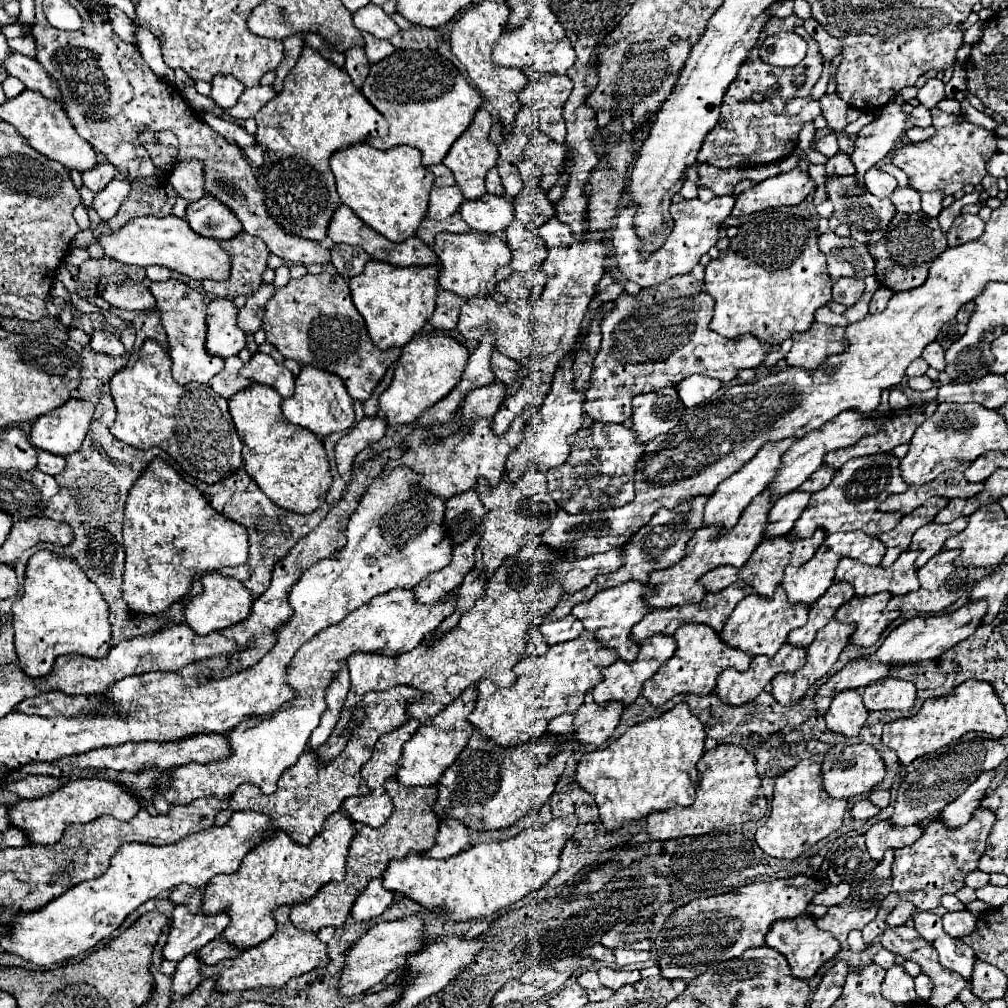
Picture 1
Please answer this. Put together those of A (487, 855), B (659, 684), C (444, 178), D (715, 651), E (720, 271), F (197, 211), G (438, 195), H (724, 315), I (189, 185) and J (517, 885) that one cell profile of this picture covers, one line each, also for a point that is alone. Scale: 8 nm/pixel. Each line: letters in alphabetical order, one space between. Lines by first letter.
A J
B D
C
E H
F
G
I

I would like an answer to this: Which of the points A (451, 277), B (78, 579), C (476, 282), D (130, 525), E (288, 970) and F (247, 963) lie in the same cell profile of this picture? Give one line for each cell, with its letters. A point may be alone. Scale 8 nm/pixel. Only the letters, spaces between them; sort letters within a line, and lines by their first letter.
A C
B
D
E F

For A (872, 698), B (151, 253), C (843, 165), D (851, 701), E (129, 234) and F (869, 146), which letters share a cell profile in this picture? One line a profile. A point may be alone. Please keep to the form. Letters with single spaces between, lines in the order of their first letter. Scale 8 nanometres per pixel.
A
B E
C
D
F

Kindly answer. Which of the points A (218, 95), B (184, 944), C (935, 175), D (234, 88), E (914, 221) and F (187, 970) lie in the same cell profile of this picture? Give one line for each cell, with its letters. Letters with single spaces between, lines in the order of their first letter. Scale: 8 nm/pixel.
A D
B
C
E
F

